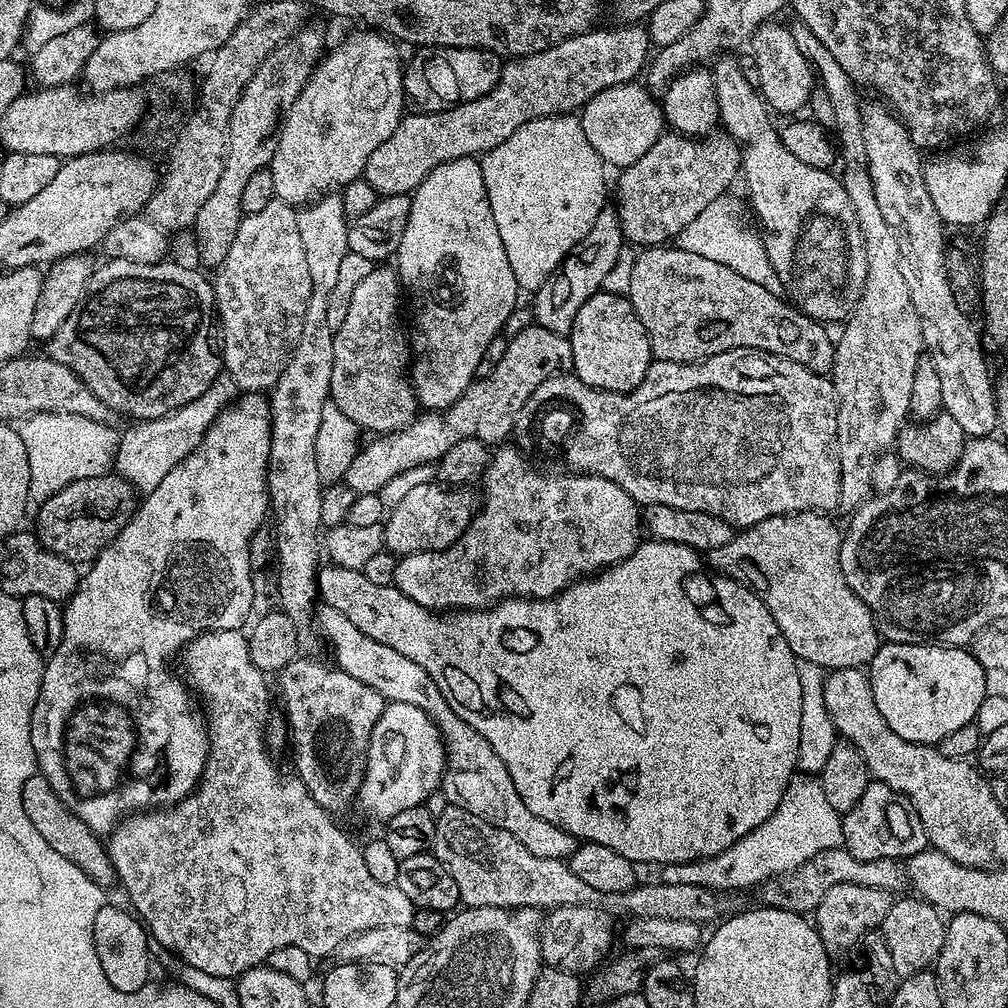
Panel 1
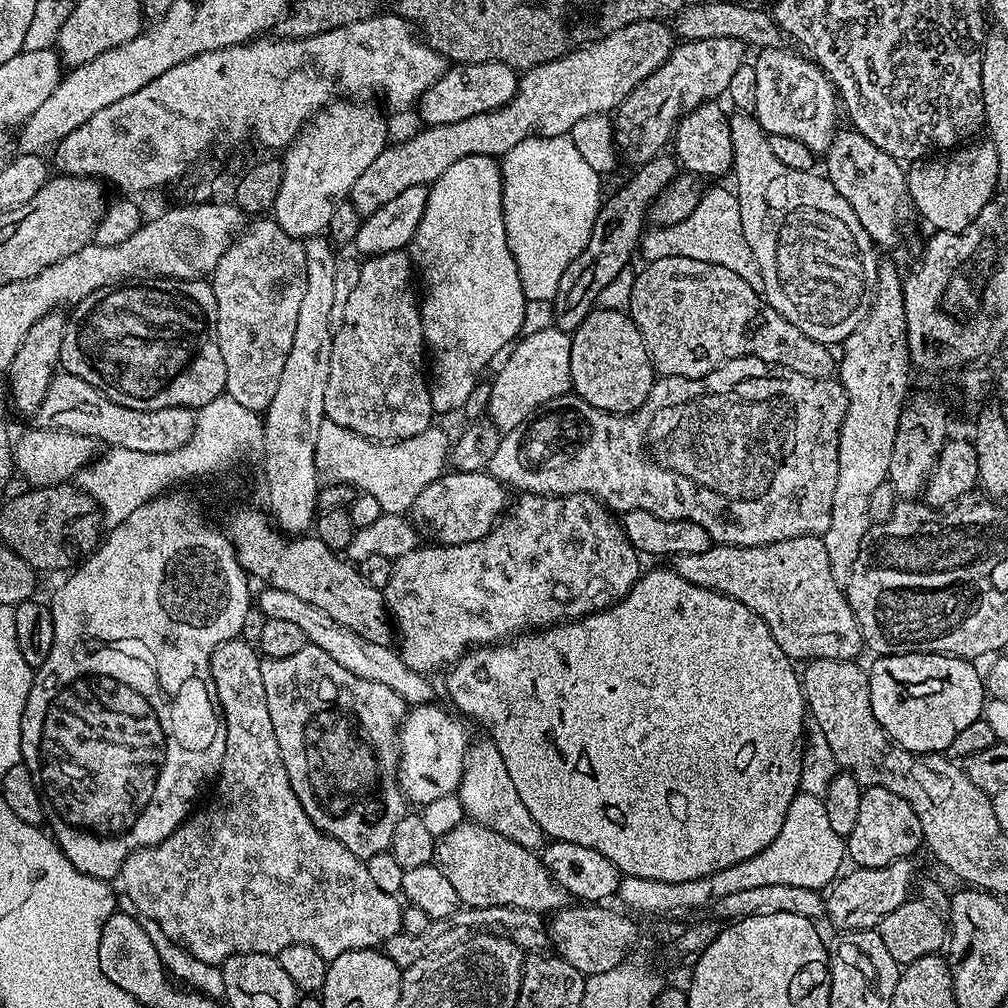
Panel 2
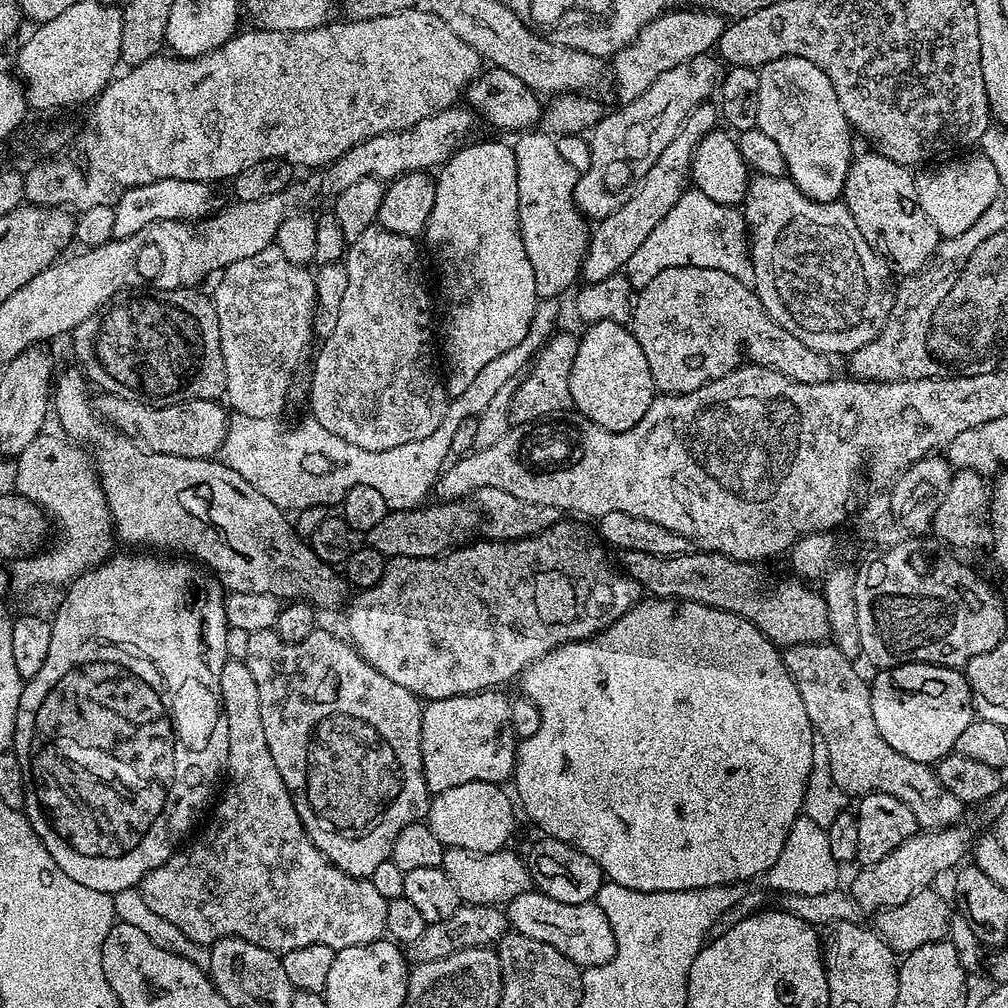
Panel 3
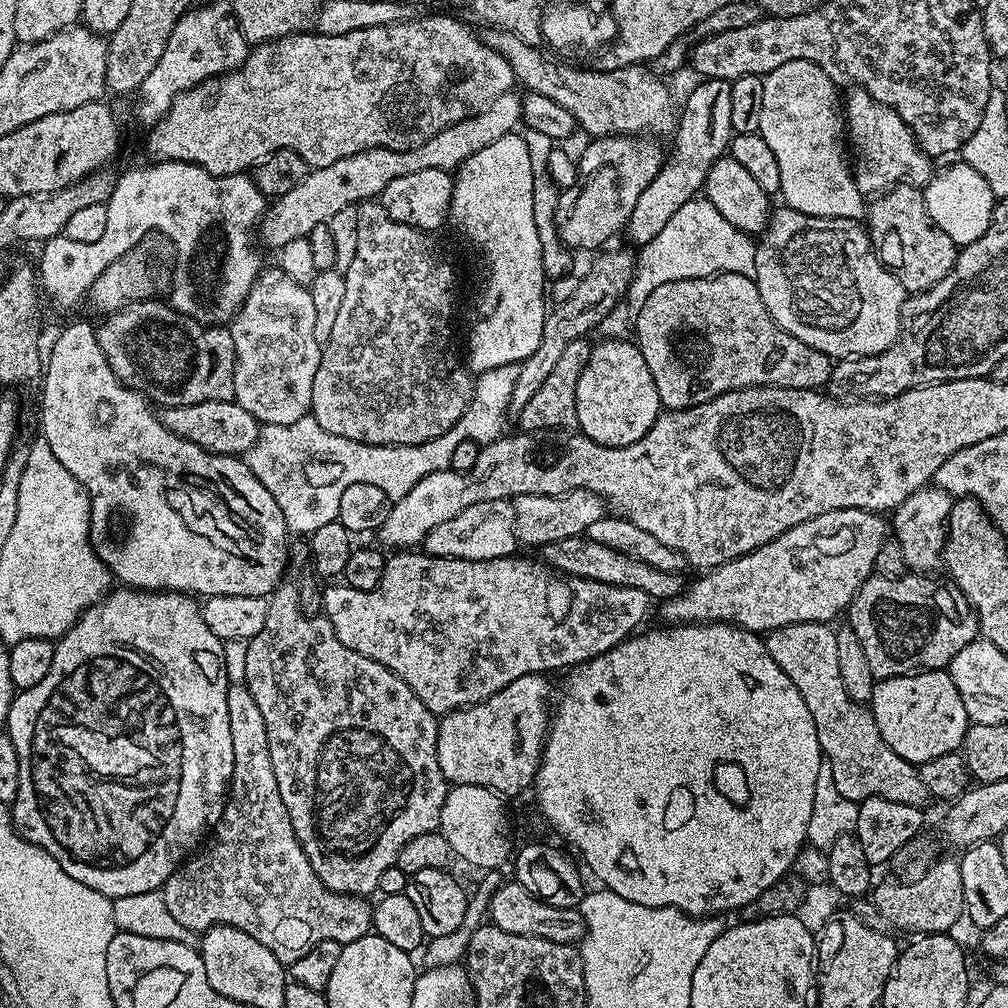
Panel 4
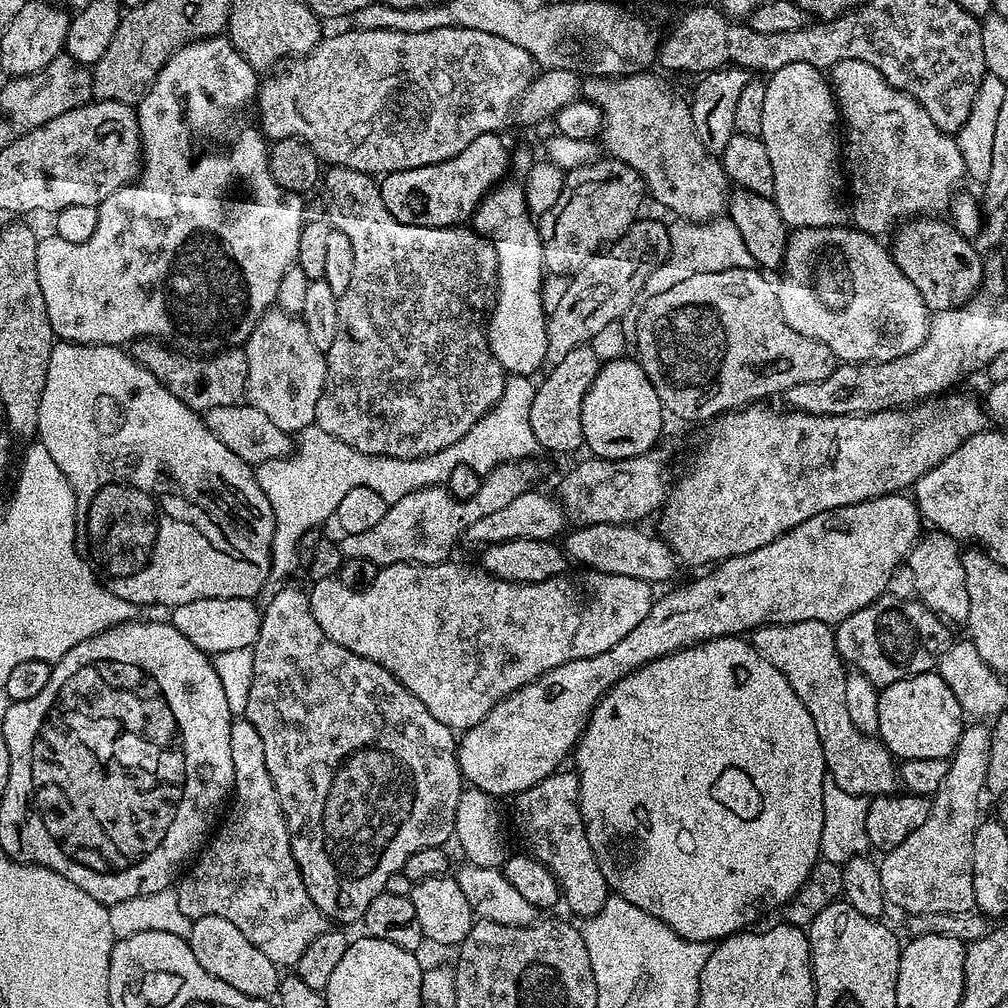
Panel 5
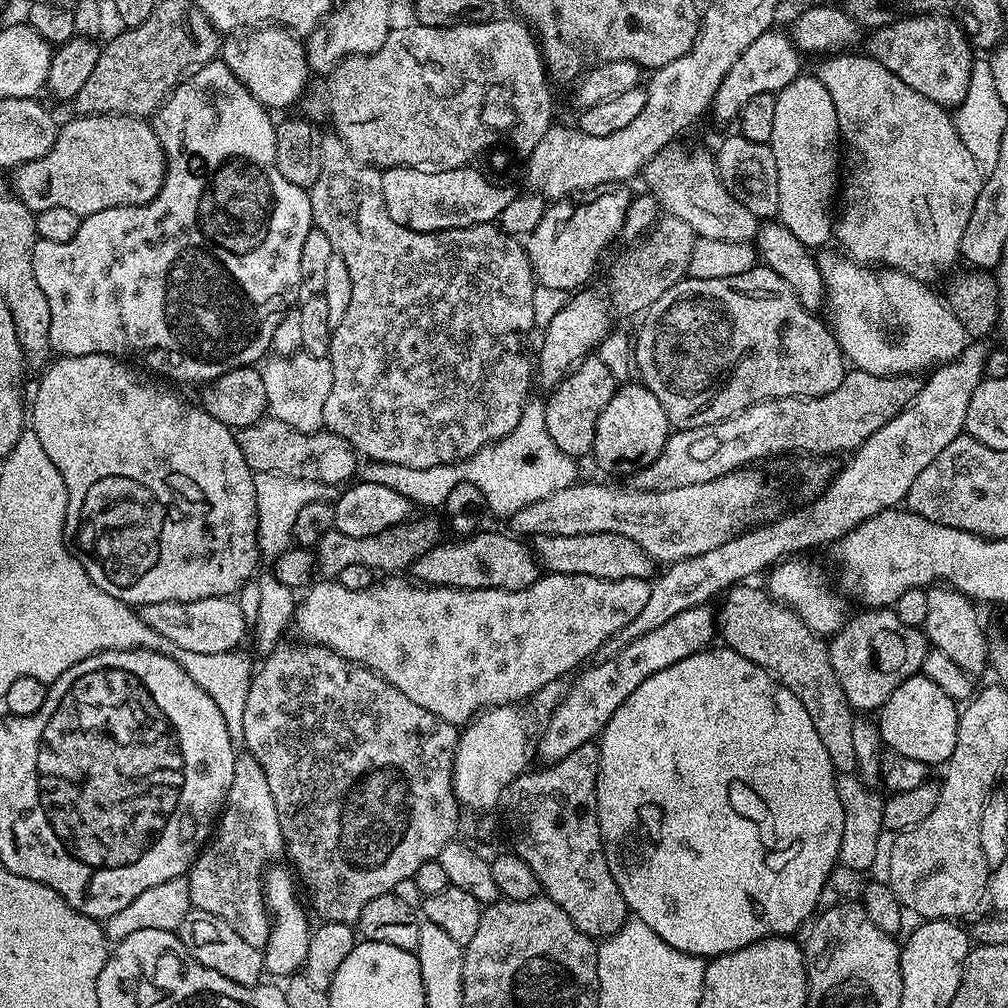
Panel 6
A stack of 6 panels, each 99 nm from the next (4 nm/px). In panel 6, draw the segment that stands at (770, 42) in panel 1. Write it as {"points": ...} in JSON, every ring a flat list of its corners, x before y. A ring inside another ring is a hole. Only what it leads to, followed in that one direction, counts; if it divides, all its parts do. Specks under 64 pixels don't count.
{"points":[[801,74,794,78,794,82,790,82,790,86,786,86,782,91,775,93,776,105,774,106,774,126,773,136,770,141,770,147,774,154,774,162,778,166,778,213,779,223,786,226,786,230,790,230,790,234,794,234,794,238,798,238,798,242,802,242,809,250,820,250,825,247,827,240,831,241,834,236,834,212,832,216,832,199,838,196,838,172,836,176,836,167,839,169,842,164,842,144,840,141,840,127,838,126,838,114,834,114,834,101,830,99,830,94,826,91,826,86,822,86,822,82,814,74]]}

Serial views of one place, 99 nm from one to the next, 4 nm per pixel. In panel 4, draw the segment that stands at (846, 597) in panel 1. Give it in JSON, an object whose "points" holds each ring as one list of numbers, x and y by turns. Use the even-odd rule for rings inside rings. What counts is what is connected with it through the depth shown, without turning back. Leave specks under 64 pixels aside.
{"points":[[587,534,574,538,561,538,559,542,550,542,543,545,539,552,539,559,557,574,577,576,583,580,593,580,594,582,606,582,610,586,642,590,653,601,669,600,682,590,681,573,646,566,646,562,638,562,638,558,618,554,616,550,610,550,610,546,602,546,600,542,594,542]]}

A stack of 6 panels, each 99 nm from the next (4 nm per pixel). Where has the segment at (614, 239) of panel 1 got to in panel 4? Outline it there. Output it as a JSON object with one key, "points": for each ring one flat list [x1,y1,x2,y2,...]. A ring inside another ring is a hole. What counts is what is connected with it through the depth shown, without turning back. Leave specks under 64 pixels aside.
{"points":[[704,78,696,89,687,93,684,100,684,109,681,107,676,121,676,131,671,137,672,140,672,160,665,159,660,165,658,174,646,190,642,190,642,195,638,197,638,202,634,205,634,212,630,214,626,225,626,236,633,240,636,246,644,245,657,237,661,233,666,222,670,221,675,213,686,202,697,199,698,193,704,187,704,179,710,170,710,166,729,151,730,141,734,135,731,126,731,83,727,80,710,80]]}

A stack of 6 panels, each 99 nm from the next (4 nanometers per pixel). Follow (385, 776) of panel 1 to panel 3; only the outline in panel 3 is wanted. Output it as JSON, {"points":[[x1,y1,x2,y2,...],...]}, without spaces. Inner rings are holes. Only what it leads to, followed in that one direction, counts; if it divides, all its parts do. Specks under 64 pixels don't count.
{"points":[[471,692,468,696,438,698,423,705,422,770,429,793,475,780,503,785,504,780,513,779,518,735,512,729,512,704,502,693]]}

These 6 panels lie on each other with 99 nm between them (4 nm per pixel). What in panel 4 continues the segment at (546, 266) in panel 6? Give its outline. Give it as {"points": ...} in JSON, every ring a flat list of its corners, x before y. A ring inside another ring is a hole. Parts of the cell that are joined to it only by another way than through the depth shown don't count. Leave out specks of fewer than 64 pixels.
{"points":[[639,135,630,136,597,136,589,139,584,153,578,157,578,171,576,181,569,188,563,189,556,198,556,233,558,238,569,249,596,248,604,244,615,232,625,231,630,214,634,212,634,205,642,190,654,182,662,163,660,148,652,138,641,138]]}

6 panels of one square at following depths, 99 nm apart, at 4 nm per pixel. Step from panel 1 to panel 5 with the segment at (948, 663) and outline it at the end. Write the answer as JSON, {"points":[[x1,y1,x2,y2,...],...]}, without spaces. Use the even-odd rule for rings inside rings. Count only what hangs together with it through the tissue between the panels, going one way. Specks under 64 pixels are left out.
{"points":[[939,671,923,672,895,680,879,689,878,736,893,757,901,761,914,758,948,758,956,751,956,743,966,727,966,714,954,698,954,690,946,686]]}

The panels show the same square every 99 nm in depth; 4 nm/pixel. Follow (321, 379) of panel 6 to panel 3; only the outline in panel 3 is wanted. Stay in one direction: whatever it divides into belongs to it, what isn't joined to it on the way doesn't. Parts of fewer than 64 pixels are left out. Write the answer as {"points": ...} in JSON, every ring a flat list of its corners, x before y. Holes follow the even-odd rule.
{"points":[[273,246,219,273,214,303,226,366,224,396,227,407,237,416,274,420,288,404,292,379,314,341,316,277,308,271]]}

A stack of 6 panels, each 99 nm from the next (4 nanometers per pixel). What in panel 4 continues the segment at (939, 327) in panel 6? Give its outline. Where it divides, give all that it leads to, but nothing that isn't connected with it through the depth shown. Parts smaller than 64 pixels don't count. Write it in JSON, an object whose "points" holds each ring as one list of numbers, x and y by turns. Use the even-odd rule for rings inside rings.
{"points":[[787,206,773,211,756,247,755,282,774,322,798,342,814,346,830,358,882,354,900,336,900,315,906,299,902,284,880,263,863,223,846,218,818,218]]}

